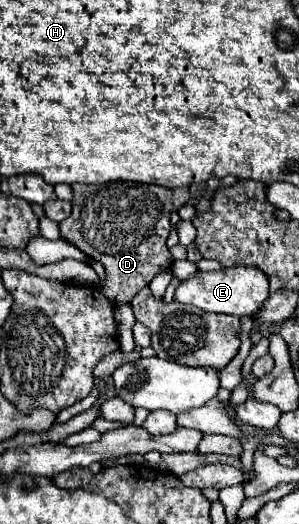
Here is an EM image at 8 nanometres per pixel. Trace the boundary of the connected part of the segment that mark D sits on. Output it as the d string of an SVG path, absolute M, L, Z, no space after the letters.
M74 183L72 189L72 215L60 223L62 239L104 265L106 279L100 281L104 297L116 305L130 303L132 295L148 287L158 273L170 269L174 261L166 247L172 231L170 213L188 203L190 191L186 187L166 189L144 183Z

